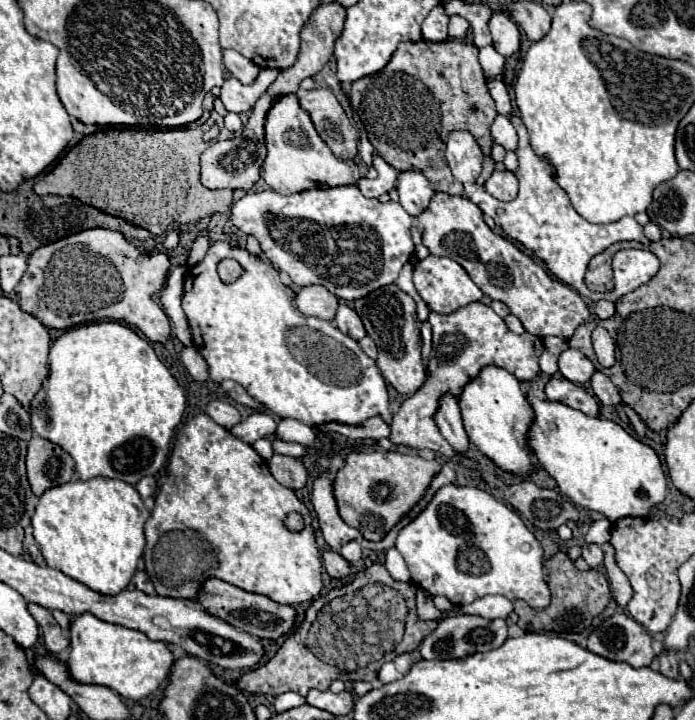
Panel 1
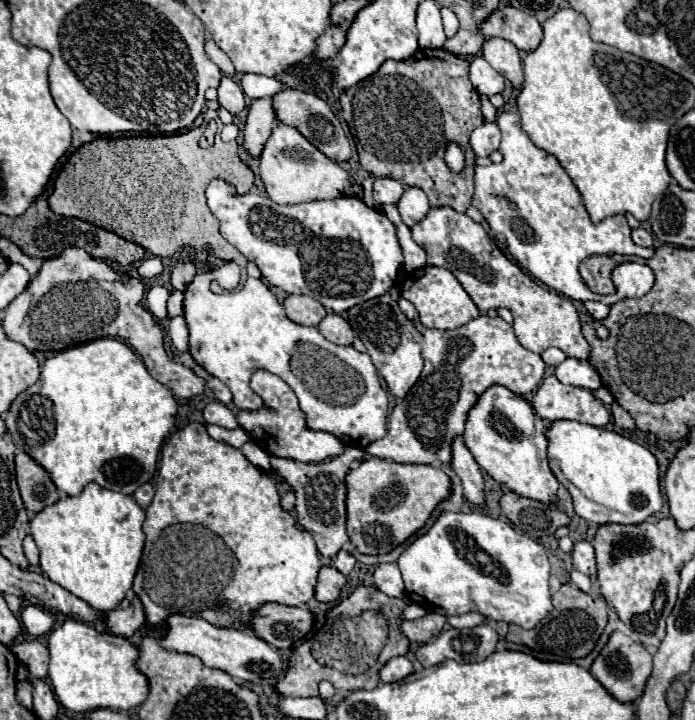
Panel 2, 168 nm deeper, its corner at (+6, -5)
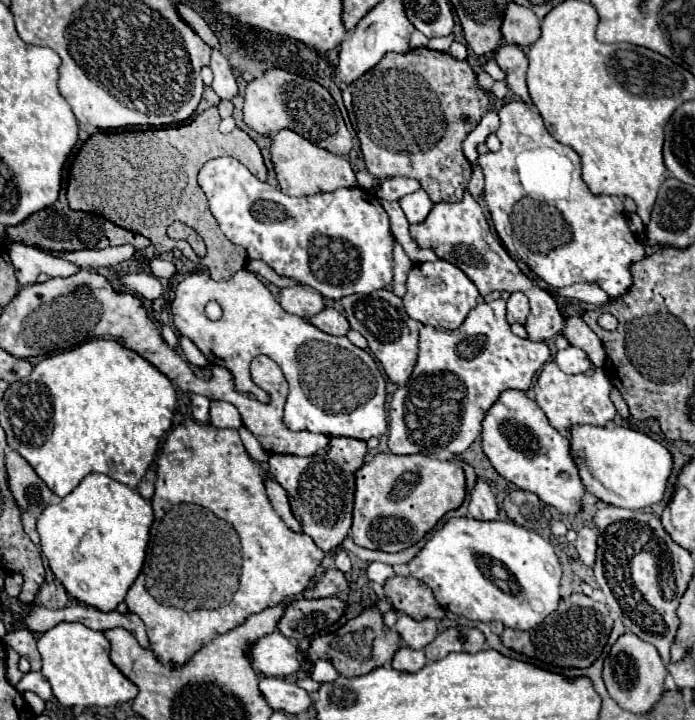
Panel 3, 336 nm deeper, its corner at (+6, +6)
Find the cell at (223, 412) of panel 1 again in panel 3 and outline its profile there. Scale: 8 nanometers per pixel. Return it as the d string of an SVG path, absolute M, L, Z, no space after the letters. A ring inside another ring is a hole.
M212 400L210 402L210 420L216 428L240 428L242 418L238 410L222 400Z

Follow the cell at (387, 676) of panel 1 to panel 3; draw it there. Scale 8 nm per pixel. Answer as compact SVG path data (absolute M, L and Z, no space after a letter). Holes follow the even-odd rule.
M402 646L396 650L390 666L394 670L402 670L402 672L418 672L422 666L426 664L426 656L422 650L414 650L408 646Z

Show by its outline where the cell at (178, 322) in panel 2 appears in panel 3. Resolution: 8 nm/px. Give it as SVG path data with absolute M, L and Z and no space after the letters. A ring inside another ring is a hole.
M180 336L180 348L182 348L182 352L186 354L186 358L188 358L188 362L192 362L192 364L196 364L196 366L206 366L208 364L208 360L204 358L204 354L192 344L192 340L188 340L186 336Z

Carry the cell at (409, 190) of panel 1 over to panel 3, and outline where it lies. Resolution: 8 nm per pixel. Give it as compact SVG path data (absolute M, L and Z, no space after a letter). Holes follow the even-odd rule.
M420 188L420 190L404 196L404 200L400 200L400 206L402 206L408 222L410 224L418 224L418 222L422 222L428 216L428 212L432 210L434 204L428 198L428 194Z

